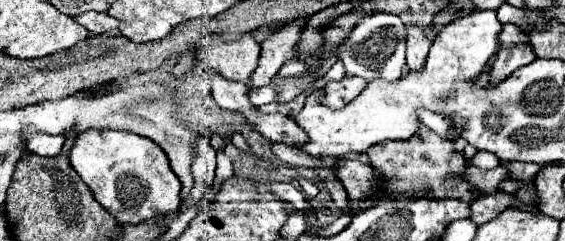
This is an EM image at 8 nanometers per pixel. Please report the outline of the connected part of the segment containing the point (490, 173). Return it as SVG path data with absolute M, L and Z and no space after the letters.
M469 164L463 172L463 178L469 184L473 184L481 194L493 194L493 192L497 192L499 184L509 178L509 172L507 172L505 164L499 164L493 170L483 170L483 168L477 168L477 166Z

